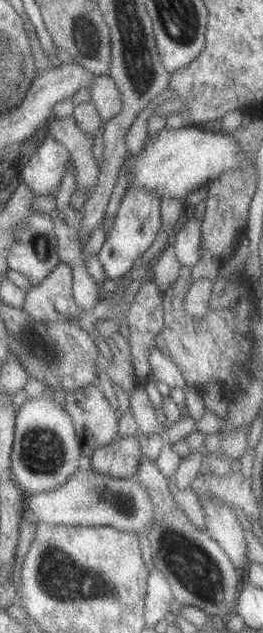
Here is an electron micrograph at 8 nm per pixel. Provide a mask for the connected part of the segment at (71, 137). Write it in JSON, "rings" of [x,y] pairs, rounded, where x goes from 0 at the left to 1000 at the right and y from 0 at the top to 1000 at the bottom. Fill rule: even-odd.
{"rings":[[[270,183],[205,190],[186,201],[186,213],[259,240],[266,261],[281,270],[285,302],[335,299],[342,305],[376,269],[350,246],[354,215],[312,207]]]}

